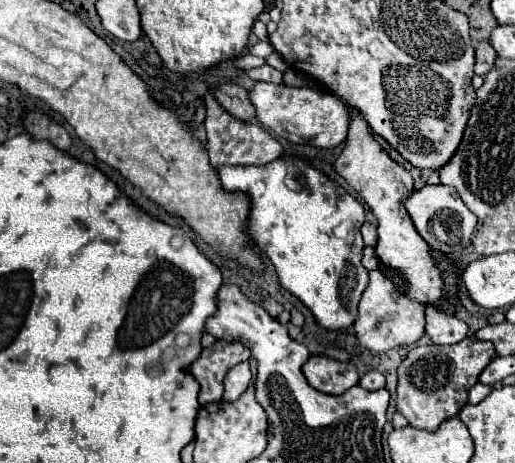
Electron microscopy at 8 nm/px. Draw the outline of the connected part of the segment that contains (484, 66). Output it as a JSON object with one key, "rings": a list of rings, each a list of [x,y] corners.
{"rings":[[[478,42],[474,72],[480,74],[480,76],[484,76],[486,72],[490,72],[490,68],[494,68],[494,60],[496,60],[496,52],[490,46],[490,42]]]}

